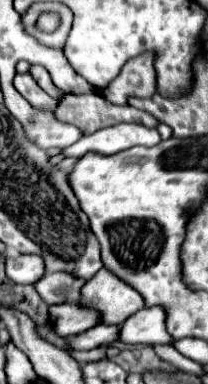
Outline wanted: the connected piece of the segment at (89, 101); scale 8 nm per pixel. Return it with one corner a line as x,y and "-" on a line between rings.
65,93
59,101
55,117
61,123
77,125
85,131
85,135
117,123
139,123
145,127
157,127
159,123
153,115
147,115
145,111
139,111
135,107
113,105
99,93

